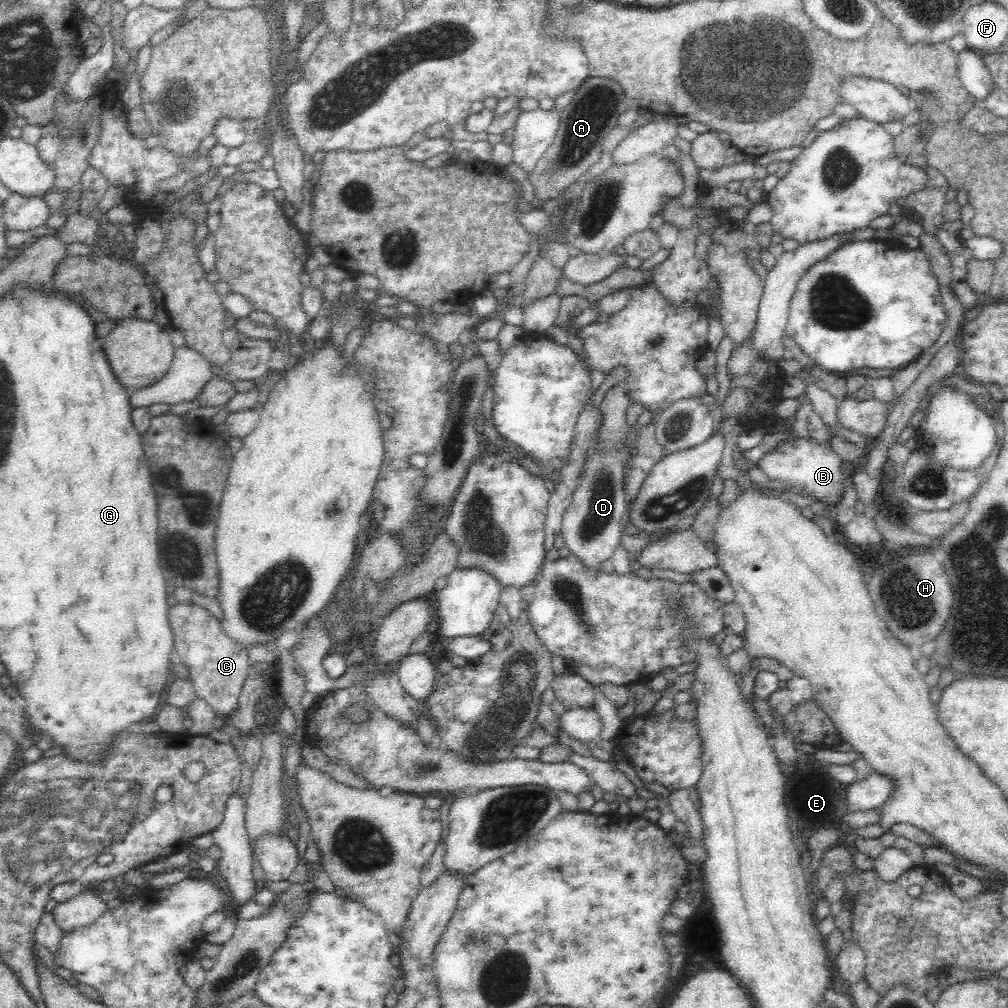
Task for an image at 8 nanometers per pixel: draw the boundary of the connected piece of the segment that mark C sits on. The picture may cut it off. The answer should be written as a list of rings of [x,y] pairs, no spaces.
[[[175,602],[168,611],[169,623],[174,633],[174,654],[186,663],[189,679],[194,685],[198,699],[203,698],[218,716],[232,714],[239,703],[239,694],[250,671],[248,649],[242,643],[230,639],[218,620],[199,605]]]

